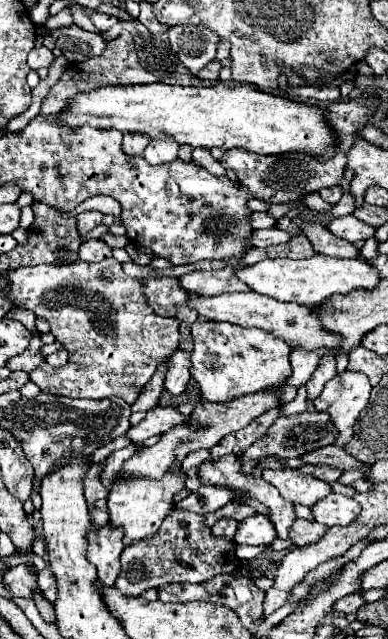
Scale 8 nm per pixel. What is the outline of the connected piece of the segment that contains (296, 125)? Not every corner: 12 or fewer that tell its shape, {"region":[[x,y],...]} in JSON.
{"region":[[102,86],[58,112],[192,148],[334,154],[318,106],[250,86]]}

